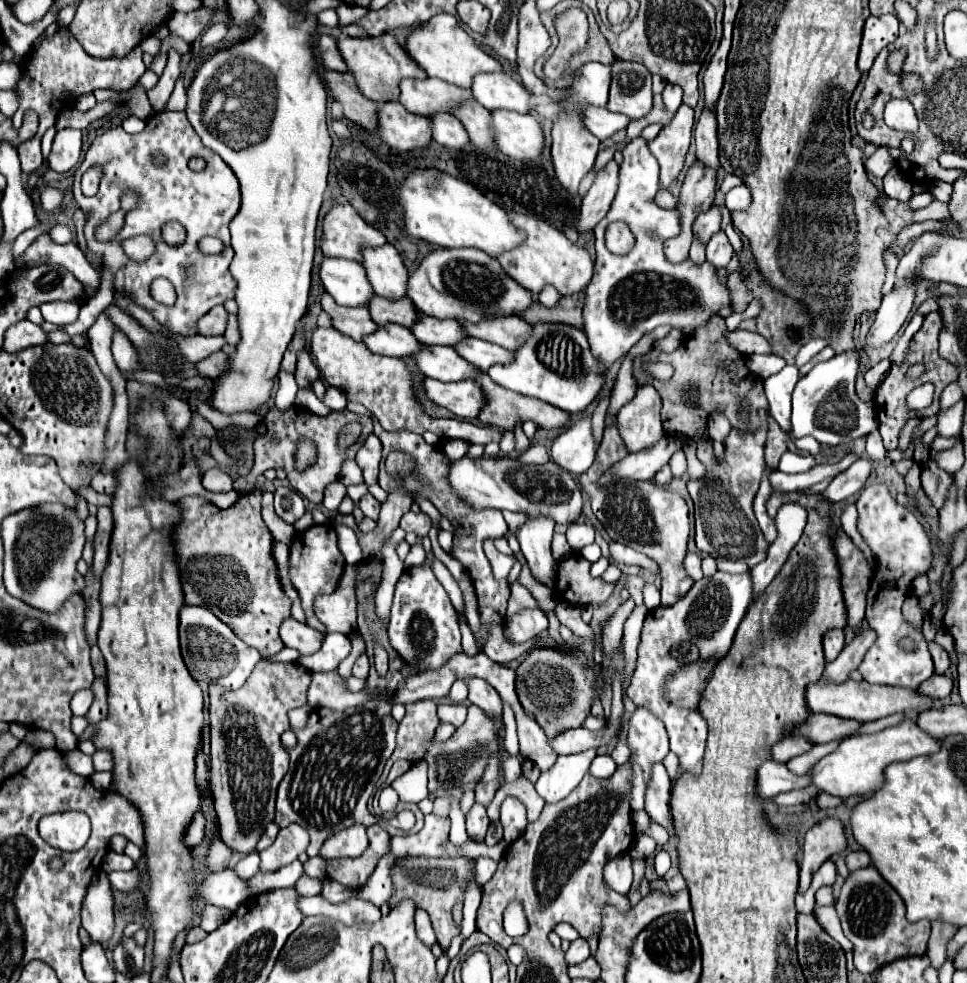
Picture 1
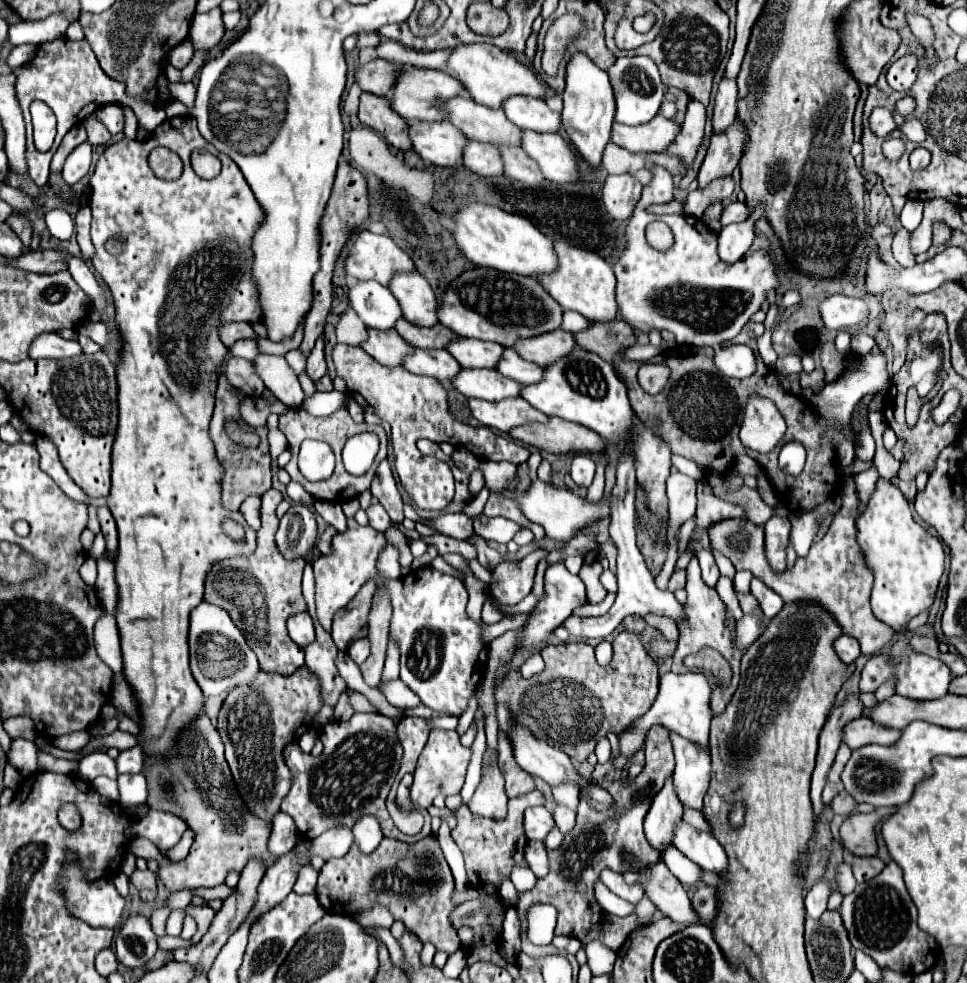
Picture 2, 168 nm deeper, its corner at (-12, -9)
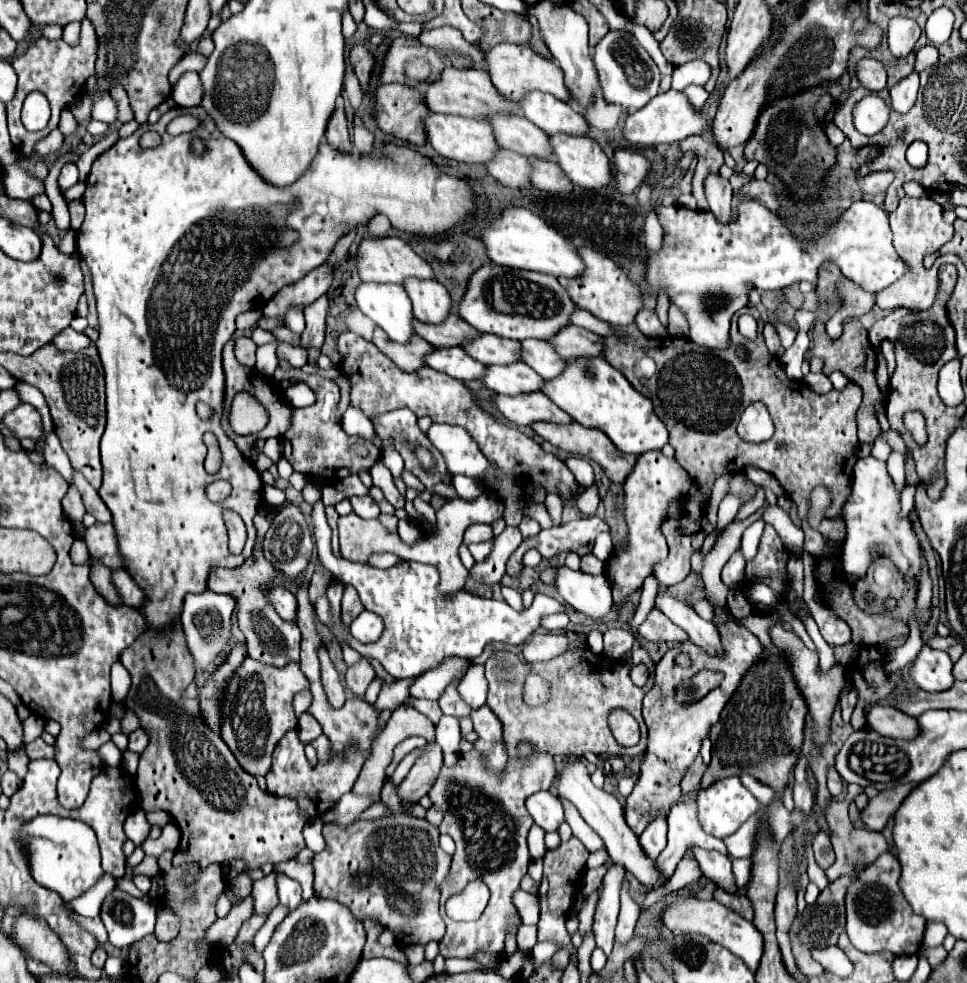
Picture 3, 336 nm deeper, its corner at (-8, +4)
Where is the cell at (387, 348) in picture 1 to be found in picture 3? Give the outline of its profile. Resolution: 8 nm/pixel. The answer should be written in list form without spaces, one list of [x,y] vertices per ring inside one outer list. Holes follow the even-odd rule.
[[[445,348],[445,350],[433,350],[427,356],[427,364],[439,372],[449,374],[457,380],[481,380],[487,366],[473,360],[463,348]]]

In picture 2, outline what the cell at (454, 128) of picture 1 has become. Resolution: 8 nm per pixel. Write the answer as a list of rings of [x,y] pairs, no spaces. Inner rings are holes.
[[[467,139],[467,147],[463,147],[463,165],[483,177],[503,175],[503,161],[497,147],[475,139]]]

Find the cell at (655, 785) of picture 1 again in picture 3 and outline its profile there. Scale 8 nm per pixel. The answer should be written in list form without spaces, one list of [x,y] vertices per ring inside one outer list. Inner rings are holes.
[[[695,848],[695,858],[701,866],[703,878],[711,882],[715,888],[721,888],[729,894],[737,892],[737,884],[731,872],[731,860],[725,854],[719,852],[707,852],[703,848]]]

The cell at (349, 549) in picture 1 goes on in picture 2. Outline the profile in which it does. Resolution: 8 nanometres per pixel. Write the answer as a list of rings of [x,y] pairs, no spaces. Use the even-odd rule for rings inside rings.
[[[316,500],[315,509],[317,513],[321,515],[329,525],[333,525],[339,533],[347,531],[347,517],[343,515],[343,511],[341,511],[341,505],[339,503]]]

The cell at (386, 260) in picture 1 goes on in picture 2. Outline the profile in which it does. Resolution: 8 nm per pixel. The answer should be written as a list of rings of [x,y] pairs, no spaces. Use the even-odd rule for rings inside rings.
[[[399,271],[393,275],[389,289],[399,301],[403,317],[419,327],[431,327],[437,323],[437,299],[419,271]]]

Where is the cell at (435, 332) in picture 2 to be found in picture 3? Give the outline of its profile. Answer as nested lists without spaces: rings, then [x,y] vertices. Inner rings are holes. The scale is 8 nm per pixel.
[[[451,314],[443,324],[431,326],[423,322],[415,322],[415,332],[425,338],[435,348],[451,348],[451,346],[463,346],[467,340],[479,336],[475,328],[471,328],[465,320]]]

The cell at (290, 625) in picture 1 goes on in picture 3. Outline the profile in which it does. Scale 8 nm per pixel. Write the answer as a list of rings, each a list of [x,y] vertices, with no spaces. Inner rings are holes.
[[[271,584],[267,588],[267,600],[275,606],[277,614],[283,618],[283,620],[295,620],[295,612],[297,612],[297,600],[295,596],[283,588],[283,586],[277,586],[277,584]]]

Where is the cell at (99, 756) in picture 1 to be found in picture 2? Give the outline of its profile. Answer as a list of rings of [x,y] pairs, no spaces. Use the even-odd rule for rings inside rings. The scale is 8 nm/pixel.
[[[133,747],[121,751],[117,757],[117,773],[141,773],[143,771],[143,751],[141,747]]]

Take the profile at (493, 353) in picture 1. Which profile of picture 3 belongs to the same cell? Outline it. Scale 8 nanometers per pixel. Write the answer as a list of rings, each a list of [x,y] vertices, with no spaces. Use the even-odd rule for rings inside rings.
[[[529,338],[529,340],[523,340],[521,344],[523,344],[523,350],[521,350],[523,362],[529,364],[545,380],[557,378],[563,372],[563,366],[567,366],[567,360],[559,358],[555,348],[547,340]]]

